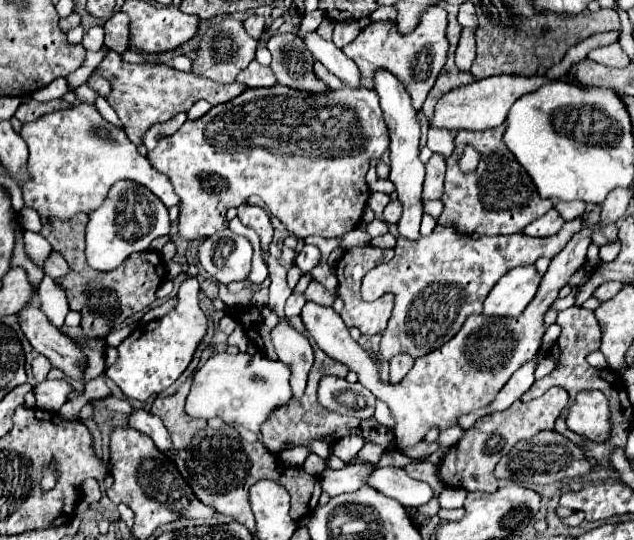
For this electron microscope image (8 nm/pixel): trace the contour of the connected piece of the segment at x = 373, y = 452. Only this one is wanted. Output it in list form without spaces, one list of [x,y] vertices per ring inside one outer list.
[[[366,443],[366,445],[360,449],[358,457],[360,457],[364,463],[372,463],[372,465],[376,465],[376,463],[382,459],[382,455],[384,455],[384,453],[386,453],[386,449],[384,449],[382,445]]]

